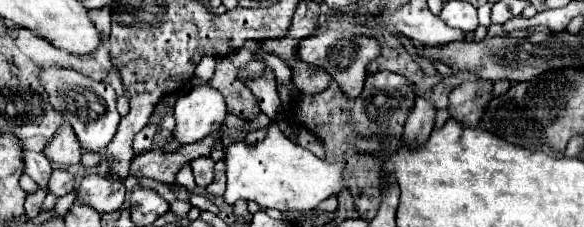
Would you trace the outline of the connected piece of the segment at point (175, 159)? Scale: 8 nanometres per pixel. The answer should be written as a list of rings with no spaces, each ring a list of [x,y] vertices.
[[[214,132],[210,136],[206,136],[204,140],[198,140],[194,144],[186,144],[180,146],[174,152],[166,152],[166,150],[150,150],[142,156],[136,156],[130,164],[130,174],[136,178],[152,178],[158,182],[168,182],[174,184],[176,182],[176,174],[178,170],[192,162],[194,158],[200,156],[210,156],[214,144],[222,140],[222,132]]]

